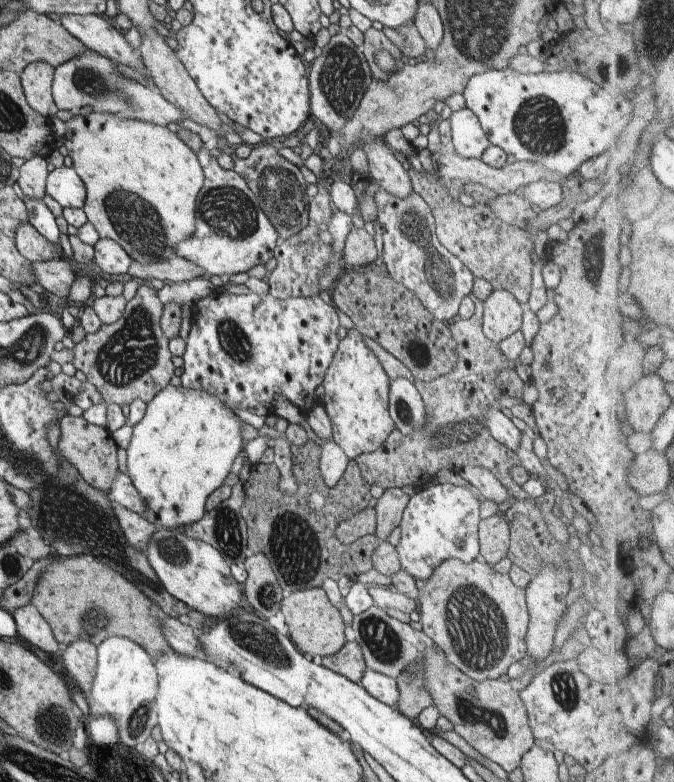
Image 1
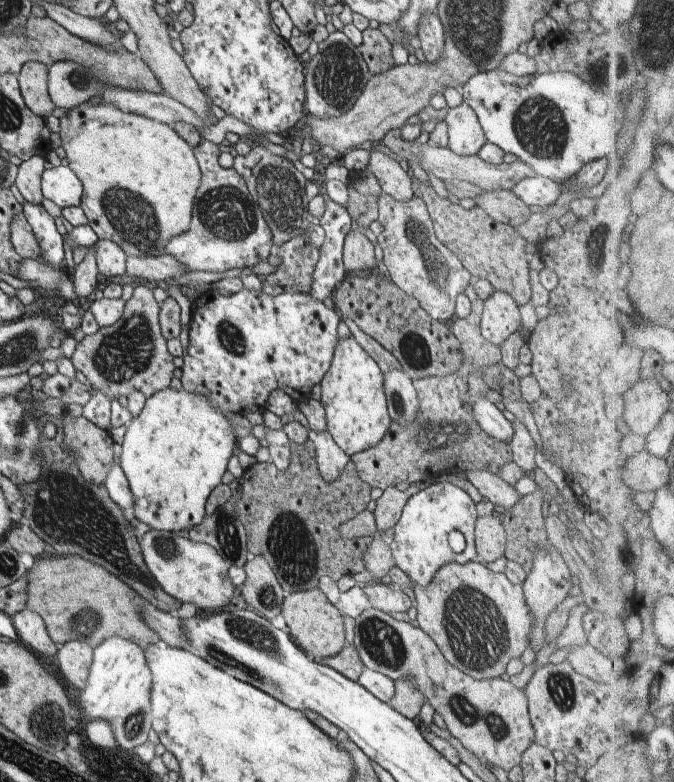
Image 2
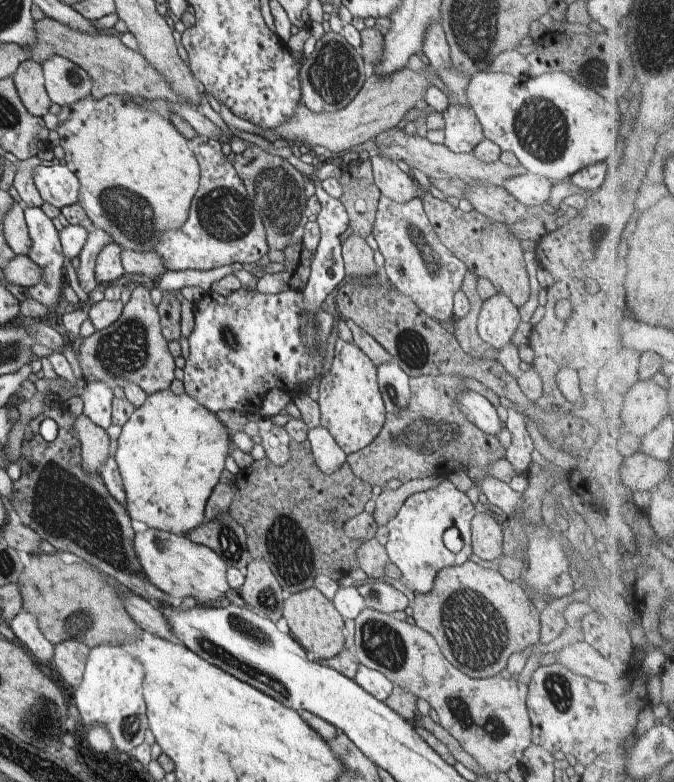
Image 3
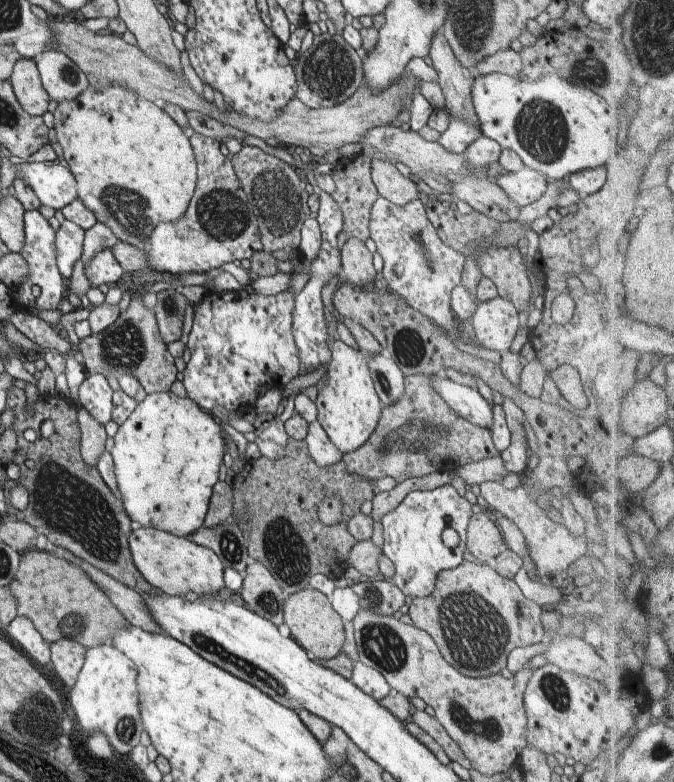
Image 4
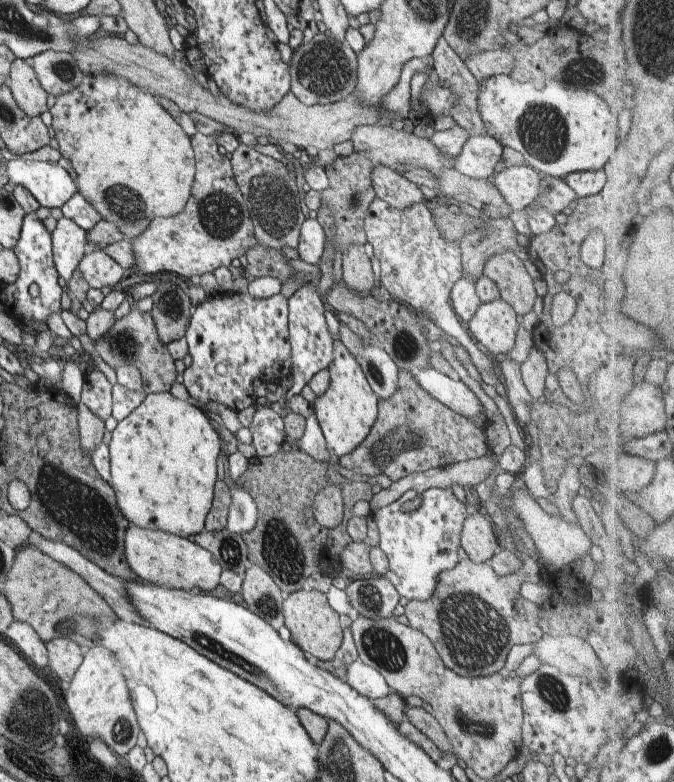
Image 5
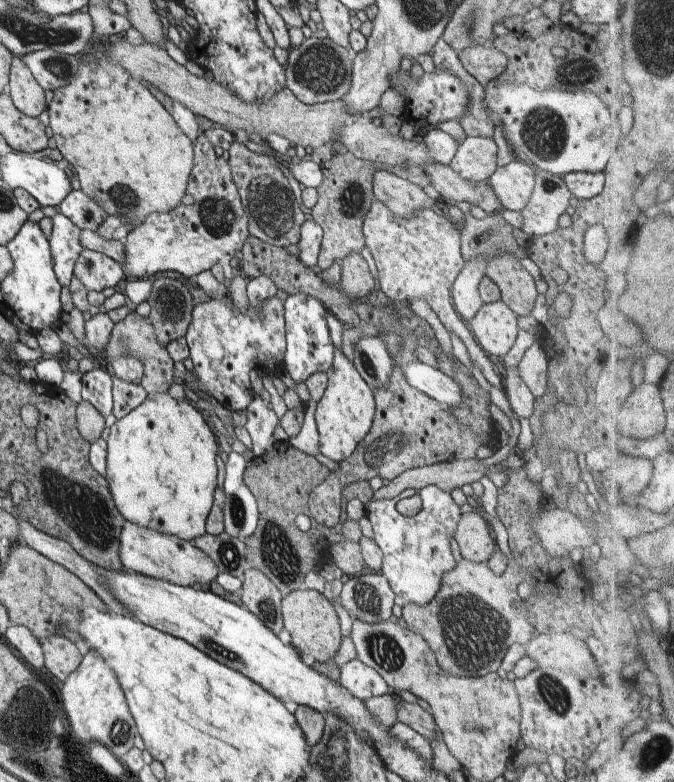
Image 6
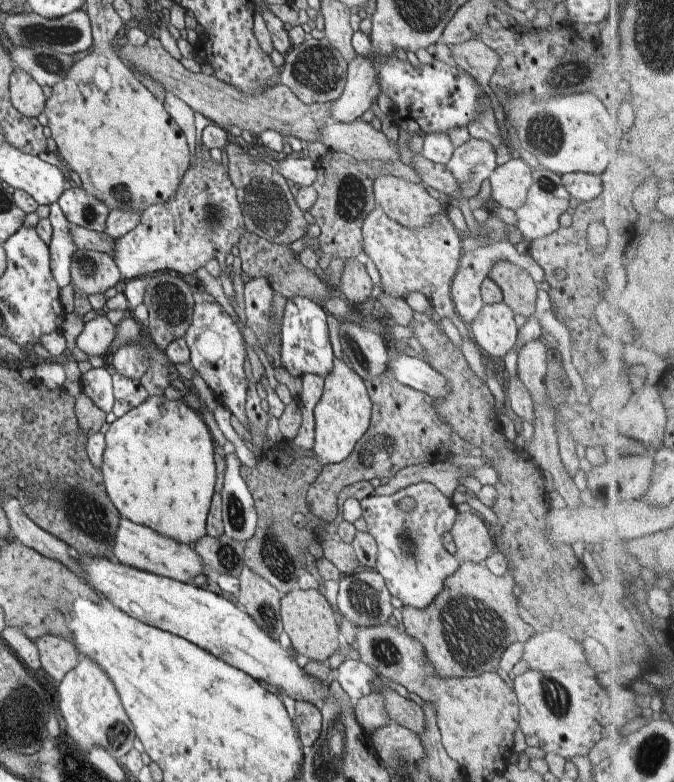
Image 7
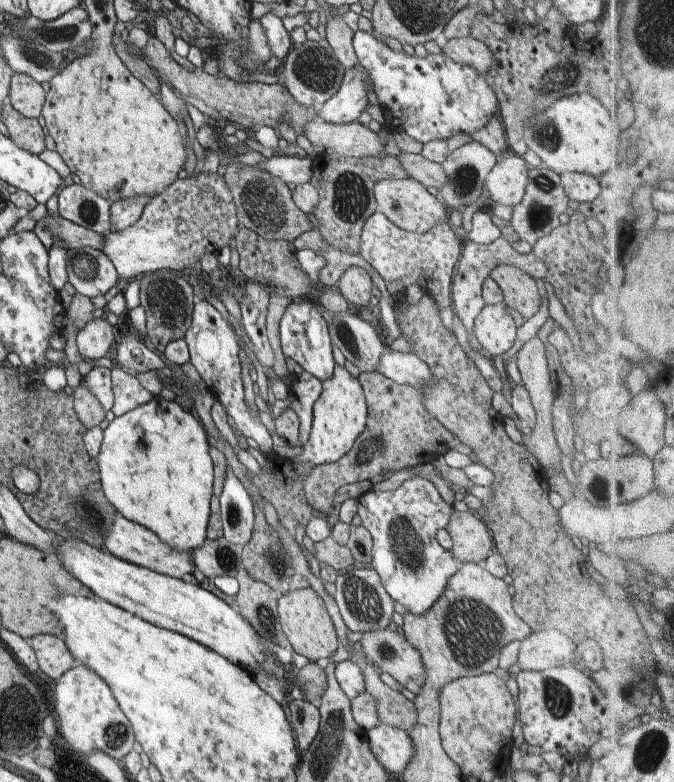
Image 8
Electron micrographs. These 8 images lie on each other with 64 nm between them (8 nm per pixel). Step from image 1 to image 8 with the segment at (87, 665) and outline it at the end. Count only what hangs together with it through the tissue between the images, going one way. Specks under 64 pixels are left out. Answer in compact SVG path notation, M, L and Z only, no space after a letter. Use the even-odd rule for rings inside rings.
M39 634L29 638L28 641L32 650L36 652L40 670L52 680L57 681L67 670L76 665L77 661L70 654L62 637Z

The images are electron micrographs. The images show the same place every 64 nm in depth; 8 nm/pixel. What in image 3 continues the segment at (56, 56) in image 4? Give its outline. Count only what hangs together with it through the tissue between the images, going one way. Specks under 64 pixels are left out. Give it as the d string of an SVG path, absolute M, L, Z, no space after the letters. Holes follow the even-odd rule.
M51 56L40 62L45 89L50 100L59 106L70 106L90 95L92 80L88 72L62 56Z

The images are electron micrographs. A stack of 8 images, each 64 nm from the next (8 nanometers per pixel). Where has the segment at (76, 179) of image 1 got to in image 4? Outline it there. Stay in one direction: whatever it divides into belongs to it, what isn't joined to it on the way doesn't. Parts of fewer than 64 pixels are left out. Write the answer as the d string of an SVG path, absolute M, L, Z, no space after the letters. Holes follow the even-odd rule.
M20 162L16 176L24 180L40 199L41 204L60 210L77 199L77 182L70 169L59 164Z

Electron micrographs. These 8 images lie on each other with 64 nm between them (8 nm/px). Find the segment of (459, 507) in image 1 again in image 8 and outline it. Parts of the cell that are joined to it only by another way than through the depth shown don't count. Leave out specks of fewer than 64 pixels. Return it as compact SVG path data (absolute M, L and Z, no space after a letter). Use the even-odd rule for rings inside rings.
M425 478L406 480L390 492L371 489L357 499L357 504L358 516L373 540L370 566L378 572L386 592L407 612L426 614L460 567L452 552L444 549L436 538L438 530L446 528L452 518L452 505Z

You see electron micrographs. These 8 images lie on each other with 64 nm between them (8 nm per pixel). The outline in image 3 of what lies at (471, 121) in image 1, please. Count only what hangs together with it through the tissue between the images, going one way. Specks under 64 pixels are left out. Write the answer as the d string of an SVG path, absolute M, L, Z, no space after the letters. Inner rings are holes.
M448 105L443 112L446 145L454 153L471 153L484 140L483 128L470 106Z

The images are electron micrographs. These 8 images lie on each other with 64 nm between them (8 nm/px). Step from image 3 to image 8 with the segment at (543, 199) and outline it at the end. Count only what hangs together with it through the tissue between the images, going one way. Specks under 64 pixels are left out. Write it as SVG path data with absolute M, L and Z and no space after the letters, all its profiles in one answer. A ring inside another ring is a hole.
M513 153L496 163L485 180L490 193L489 205L518 206L524 198L529 169L526 161Z

